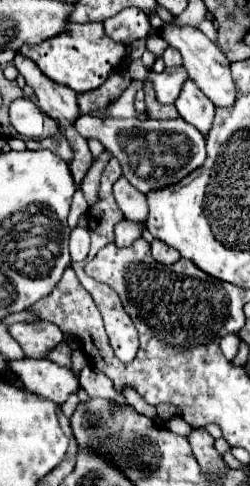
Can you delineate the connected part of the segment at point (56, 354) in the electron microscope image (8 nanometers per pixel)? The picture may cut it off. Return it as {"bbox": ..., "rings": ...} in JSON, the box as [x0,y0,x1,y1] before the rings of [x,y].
{"bbox":[48,341,72,367],"rings":[[[62,341],[60,345],[56,345],[50,351],[50,355],[48,355],[48,359],[54,361],[54,363],[58,363],[60,367],[70,367],[70,357],[72,357],[72,349],[70,349],[70,345],[66,341]]]}

